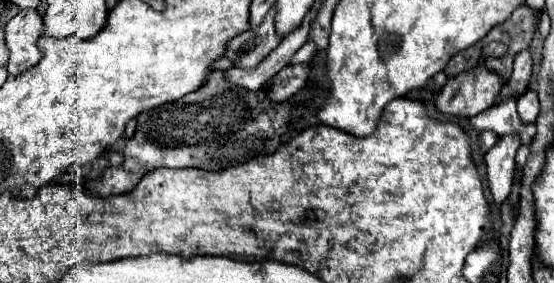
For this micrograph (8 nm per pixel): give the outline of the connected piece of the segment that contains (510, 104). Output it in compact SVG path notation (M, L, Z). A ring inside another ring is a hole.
M505 100L499 106L493 106L473 118L469 118L469 124L473 130L493 130L497 136L515 134L519 136L521 144L531 144L535 136L535 124L523 124L517 114L517 100Z

